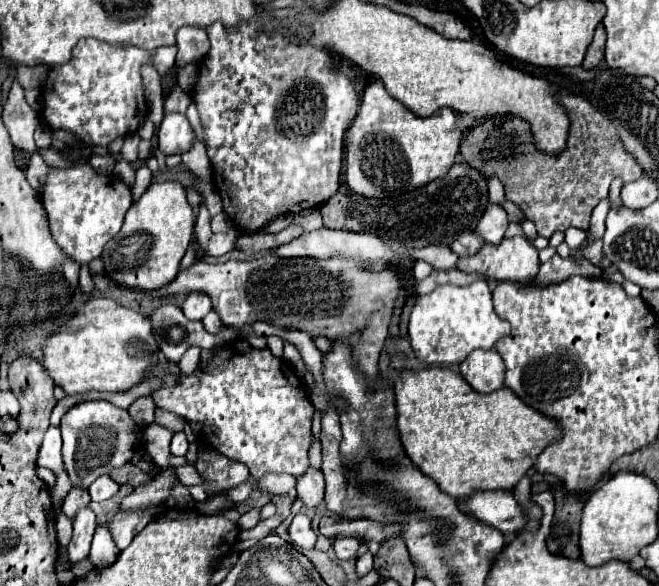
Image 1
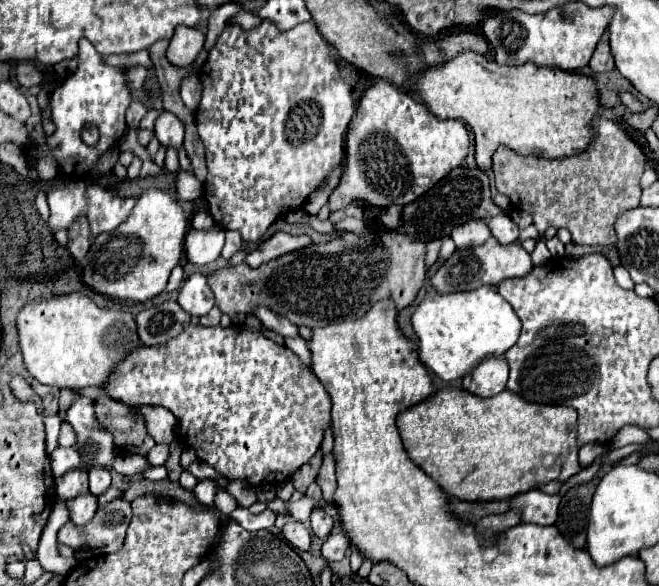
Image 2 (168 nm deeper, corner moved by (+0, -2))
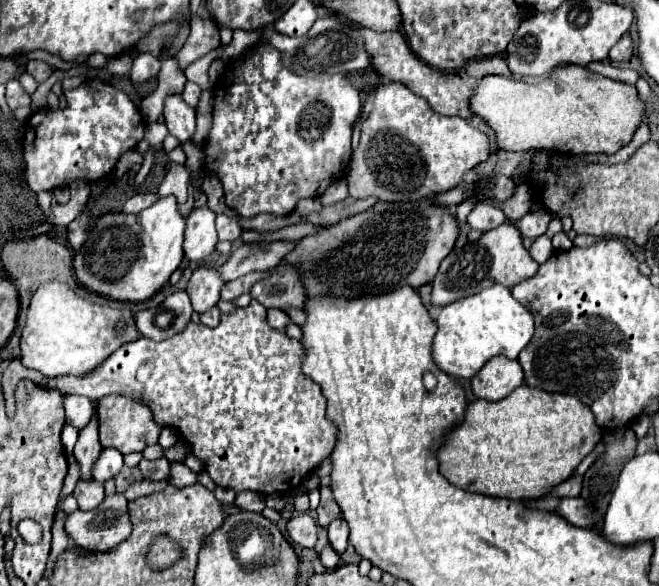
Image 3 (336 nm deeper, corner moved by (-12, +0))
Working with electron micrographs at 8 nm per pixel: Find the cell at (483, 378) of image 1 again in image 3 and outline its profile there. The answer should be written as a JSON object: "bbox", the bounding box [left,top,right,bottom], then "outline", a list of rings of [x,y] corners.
{"bbox":[472,356,524,400],"outline":[[[496,356],[484,364],[484,368],[472,378],[472,390],[478,398],[500,400],[514,388],[524,384],[522,366],[516,360]]]}

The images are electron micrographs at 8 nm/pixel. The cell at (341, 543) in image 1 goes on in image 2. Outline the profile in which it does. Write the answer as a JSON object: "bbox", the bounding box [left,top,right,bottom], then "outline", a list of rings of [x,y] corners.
{"bbox":[322,532,350,562],"outline":[[[332,532],[330,538],[324,542],[322,546],[322,556],[328,560],[328,562],[334,562],[334,560],[342,560],[346,550],[350,548],[350,540],[346,538],[344,532]]]}

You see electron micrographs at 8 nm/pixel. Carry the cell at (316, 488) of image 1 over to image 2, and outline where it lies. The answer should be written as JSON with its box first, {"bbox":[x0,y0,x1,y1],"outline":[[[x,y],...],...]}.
{"bbox":[310,506,334,538],"outline":[[[316,506],[316,508],[312,510],[310,522],[312,522],[312,532],[314,532],[316,536],[320,536],[320,538],[328,536],[328,534],[332,532],[332,528],[334,528],[334,520],[322,510],[322,506]]]}

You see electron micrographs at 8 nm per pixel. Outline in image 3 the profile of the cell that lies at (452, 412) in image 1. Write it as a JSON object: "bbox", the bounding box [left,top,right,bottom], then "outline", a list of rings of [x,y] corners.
{"bbox":[438,386,602,500],"outline":[[[520,386],[498,402],[474,400],[468,404],[466,418],[450,432],[450,438],[438,452],[440,472],[458,488],[510,500],[538,500],[554,486],[572,476],[578,464],[602,438],[602,430],[594,422],[594,414],[578,398],[570,394],[550,394],[540,388]]]}

